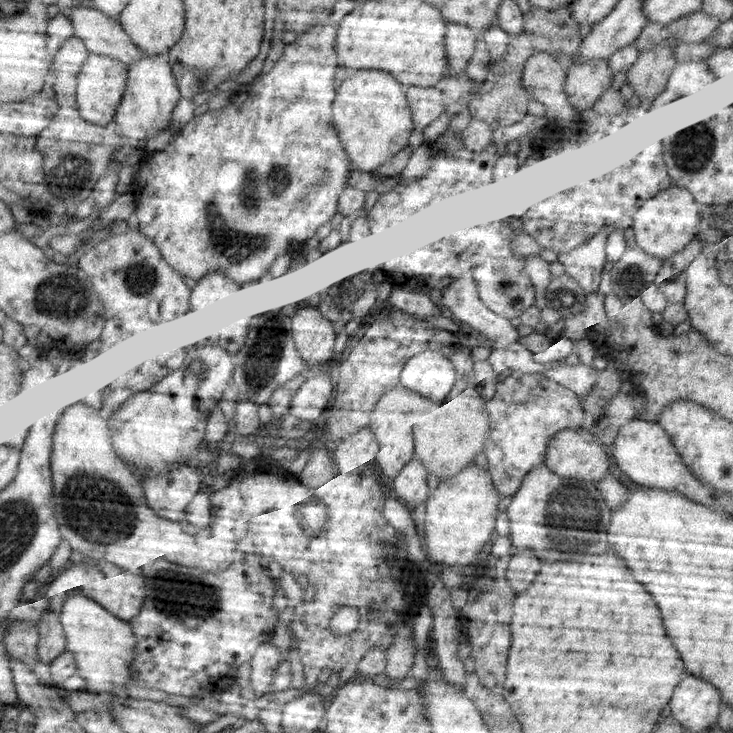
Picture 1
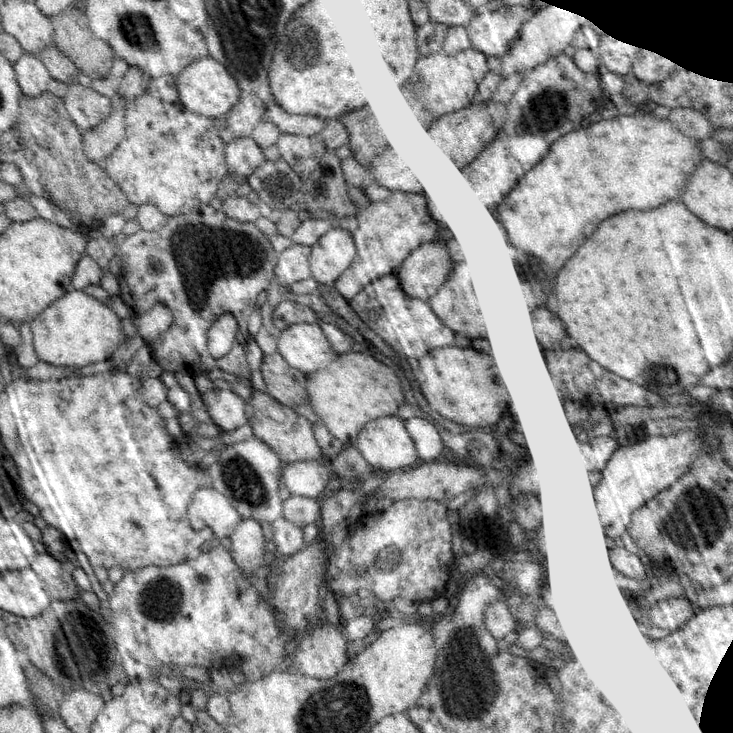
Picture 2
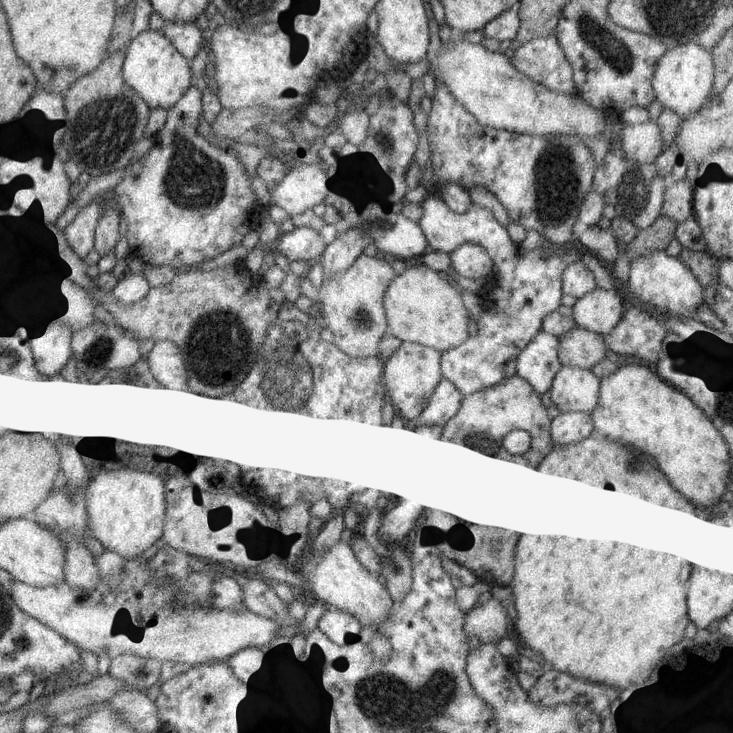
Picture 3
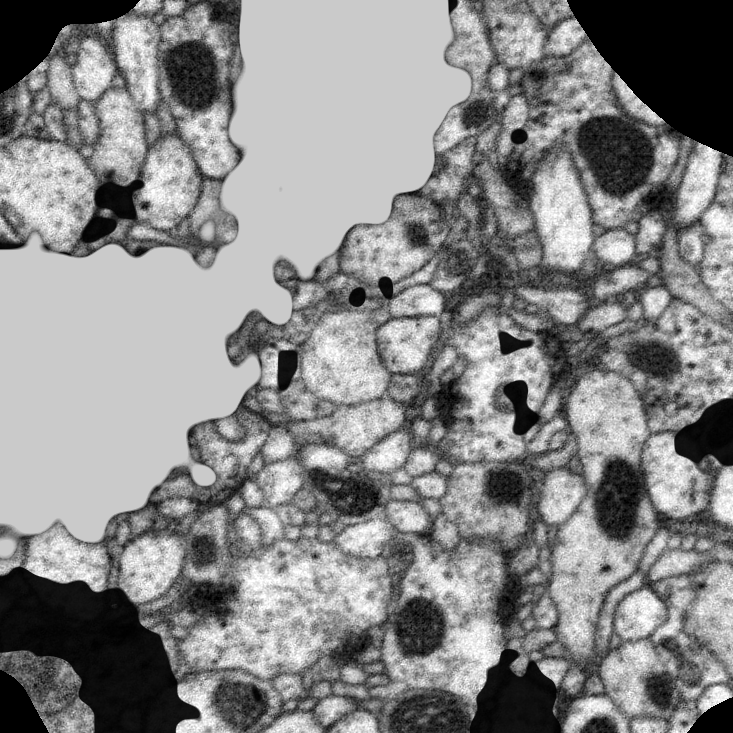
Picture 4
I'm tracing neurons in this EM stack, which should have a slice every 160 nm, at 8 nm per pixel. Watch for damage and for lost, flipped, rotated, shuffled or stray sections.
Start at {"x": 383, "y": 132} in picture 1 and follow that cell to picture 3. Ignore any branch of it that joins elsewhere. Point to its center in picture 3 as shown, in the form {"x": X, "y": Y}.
{"x": 402, "y": 29}

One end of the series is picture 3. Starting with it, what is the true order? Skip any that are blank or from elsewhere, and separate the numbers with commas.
3, 4, 2, 1

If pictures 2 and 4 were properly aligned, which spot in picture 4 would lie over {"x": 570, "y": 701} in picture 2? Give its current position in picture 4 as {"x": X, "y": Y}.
{"x": 724, "y": 290}

